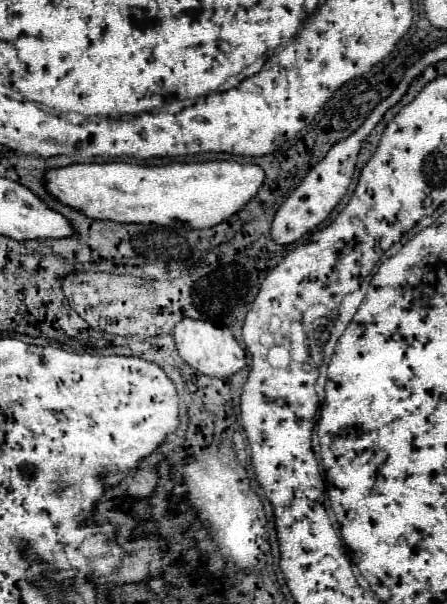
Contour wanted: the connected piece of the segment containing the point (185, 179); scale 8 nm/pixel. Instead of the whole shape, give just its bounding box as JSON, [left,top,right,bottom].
[45,160,263,228]

